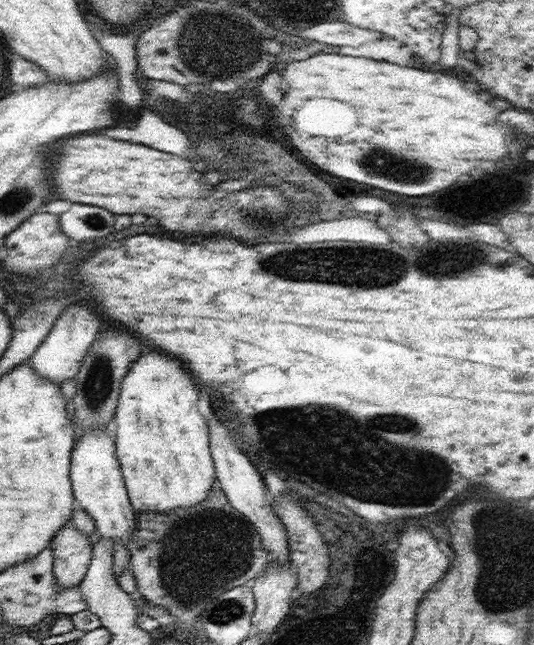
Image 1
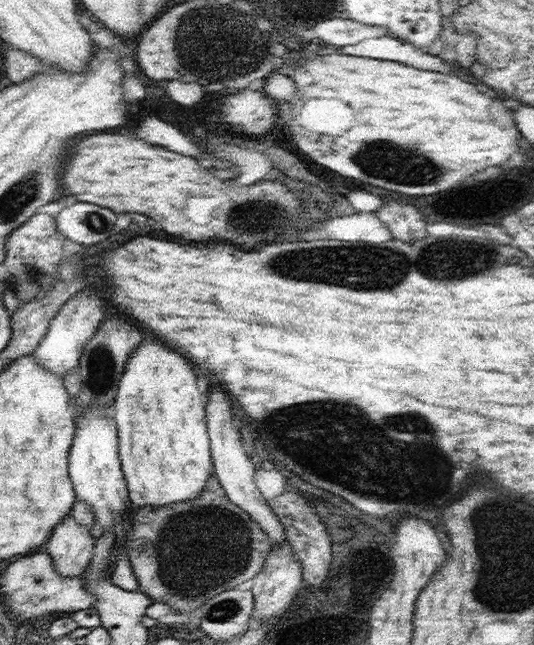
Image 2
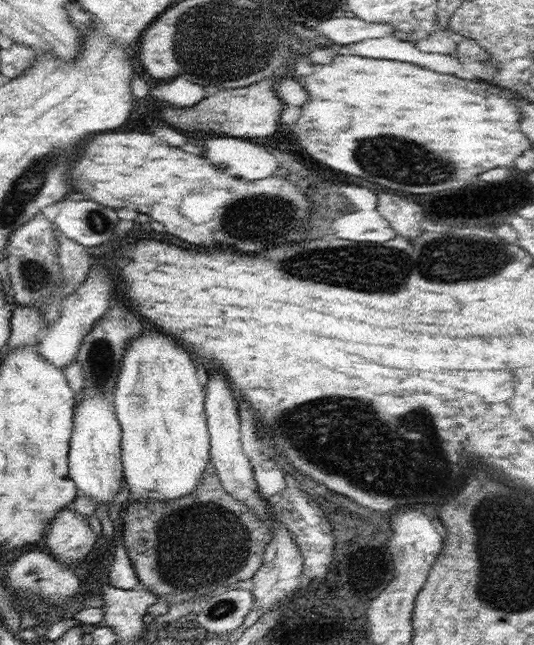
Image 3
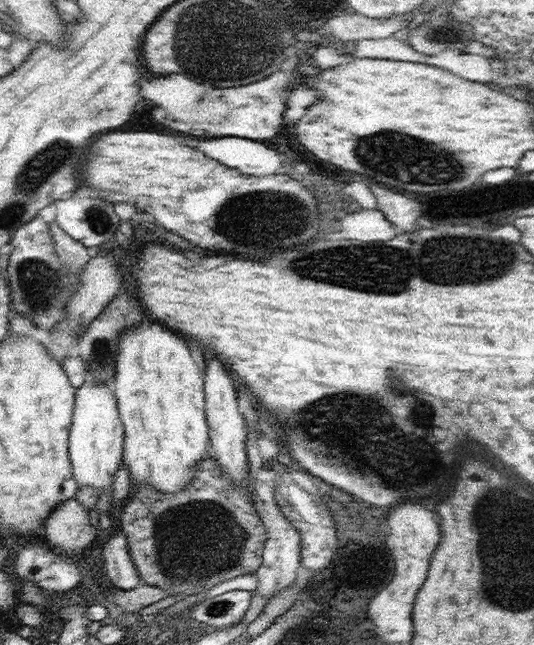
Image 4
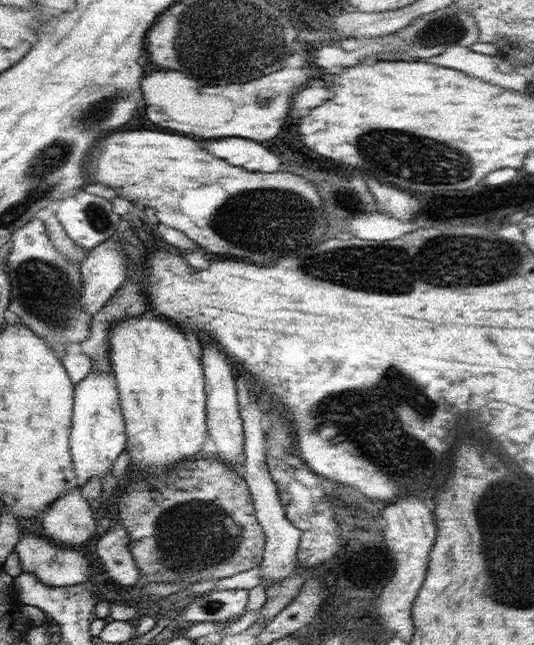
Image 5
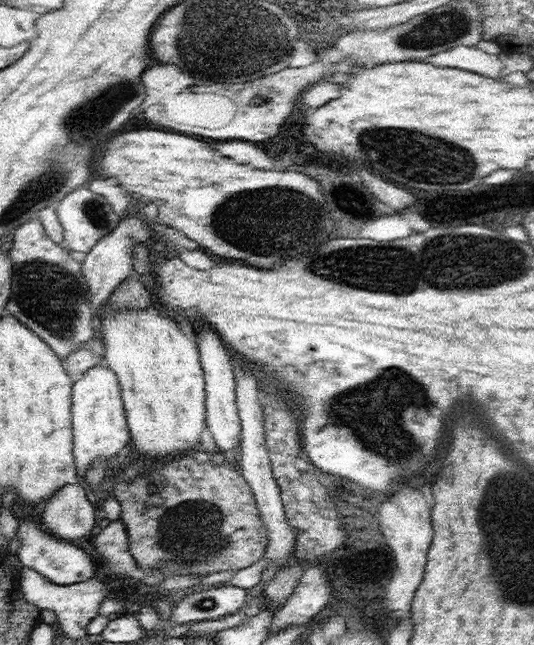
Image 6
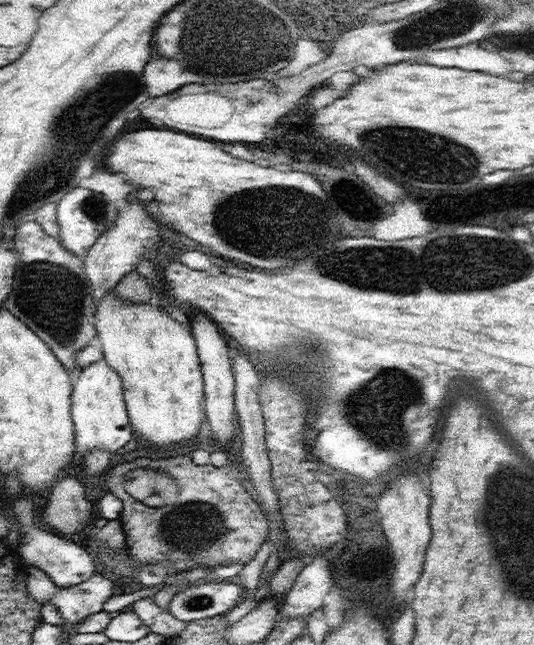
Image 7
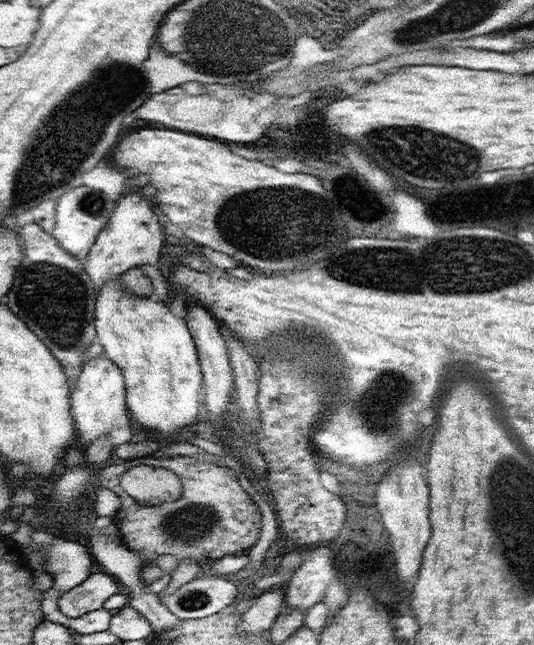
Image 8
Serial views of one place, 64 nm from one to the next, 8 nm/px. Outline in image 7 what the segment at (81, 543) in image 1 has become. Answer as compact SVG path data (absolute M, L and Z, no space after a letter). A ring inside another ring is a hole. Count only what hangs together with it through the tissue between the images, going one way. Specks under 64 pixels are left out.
M68 475L58 480L48 500L46 522L57 528L60 534L73 534L83 530L92 521L96 507L86 502L83 480L85 476Z

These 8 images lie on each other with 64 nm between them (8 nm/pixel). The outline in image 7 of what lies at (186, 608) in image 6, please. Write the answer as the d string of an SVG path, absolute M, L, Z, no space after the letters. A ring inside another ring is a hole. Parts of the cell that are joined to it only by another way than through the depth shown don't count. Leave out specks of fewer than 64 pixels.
M202 580L178 591L170 601L169 611L181 621L228 614L246 594L238 584L223 580Z

